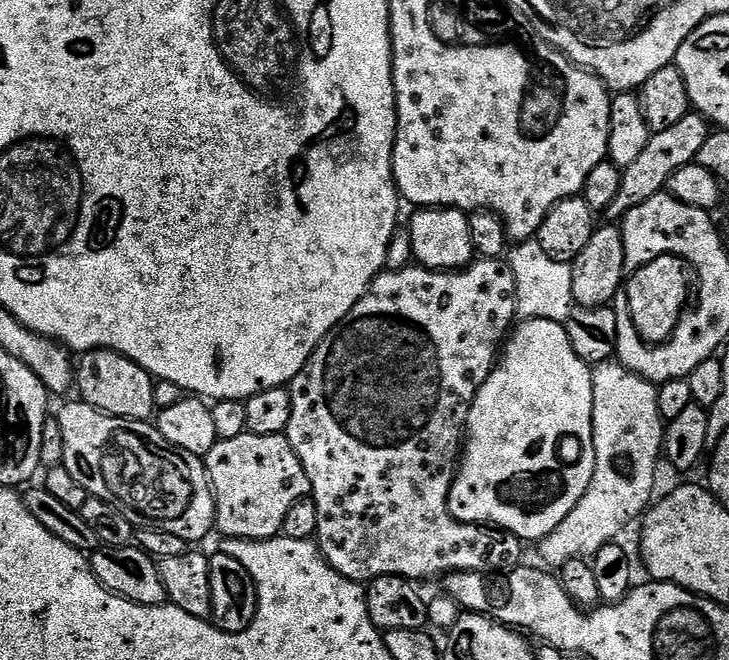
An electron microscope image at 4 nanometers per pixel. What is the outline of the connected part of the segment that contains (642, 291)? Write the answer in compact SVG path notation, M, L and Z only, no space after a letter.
M660 255L646 266L635 269L624 286L625 305L630 310L631 324L647 344L659 346L672 336L687 309L690 286L694 284L692 268L684 259Z

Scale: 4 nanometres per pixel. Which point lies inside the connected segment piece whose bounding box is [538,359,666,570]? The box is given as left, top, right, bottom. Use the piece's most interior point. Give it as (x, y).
(626, 428)

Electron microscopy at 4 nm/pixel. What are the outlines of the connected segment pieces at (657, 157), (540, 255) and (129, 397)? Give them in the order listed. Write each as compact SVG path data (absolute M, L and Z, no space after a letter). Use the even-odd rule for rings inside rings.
M692 110L682 122L669 126L667 130L653 132L646 142L646 150L638 154L635 162L630 162L620 173L620 185L614 194L614 202L606 209L606 216L609 221L619 221L627 212L634 210L634 206L642 206L654 194L665 191L668 180L677 172L693 163L696 155L705 145L710 133L710 125L699 112Z
M535 239L517 243L507 253L506 263L514 274L514 290L516 291L516 315L520 320L559 320L568 319L574 307L572 303L572 265L566 262L554 262L542 246L538 246Z
M95 348L92 352L83 353L74 368L74 388L77 393L80 391L79 399L83 403L108 416L148 422L157 411L153 376L142 370L142 366L114 350Z

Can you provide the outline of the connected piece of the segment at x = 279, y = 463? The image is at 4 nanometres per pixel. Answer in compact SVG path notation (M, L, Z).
M243 432L238 438L217 440L206 457L208 480L212 484L212 493L216 499L216 527L228 540L269 540L283 533L286 514L298 501L311 493L310 478L294 454L287 435L259 436L253 432Z

